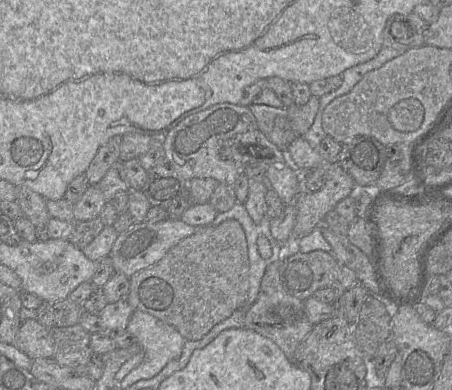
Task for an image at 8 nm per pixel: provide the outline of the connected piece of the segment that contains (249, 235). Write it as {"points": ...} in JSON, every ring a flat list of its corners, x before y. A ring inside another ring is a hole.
{"points":[[239,202,228,211,218,212,212,225,219,225,228,219,237,220,245,232,249,258,249,290,242,306,250,307,257,299,267,266,280,259,282,243,271,235,270,218,264,217,260,222,254,222,244,205]]}

